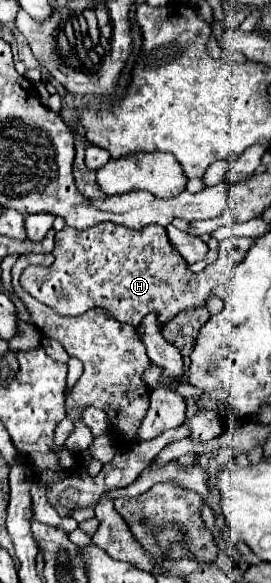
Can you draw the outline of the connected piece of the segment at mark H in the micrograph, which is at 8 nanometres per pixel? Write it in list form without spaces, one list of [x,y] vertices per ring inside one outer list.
[[[107,222],[83,231],[65,226],[55,234],[53,266],[29,266],[21,276],[21,286],[33,298],[63,316],[79,316],[89,308],[101,308],[117,322],[139,328],[143,318],[155,312],[157,324],[165,326],[179,312],[205,306],[213,288],[231,278],[235,266],[245,258],[251,242],[253,240],[249,238],[223,240],[217,260],[201,274],[193,274],[189,266],[173,254],[165,228],[158,224],[149,224],[139,230]]]

